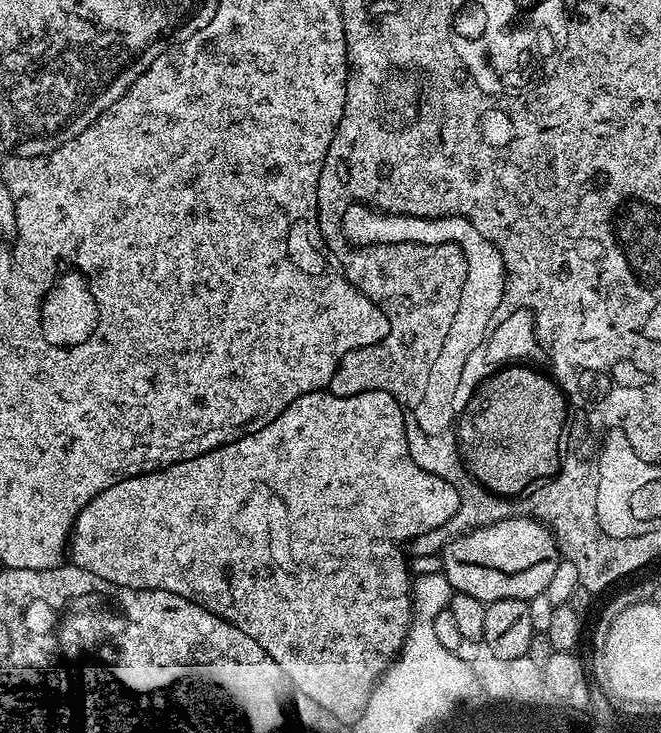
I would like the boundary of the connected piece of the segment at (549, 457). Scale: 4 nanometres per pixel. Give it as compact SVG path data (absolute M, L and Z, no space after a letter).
M510 364L501 367L490 375L481 377L475 384L477 385L473 389L471 387L467 391L467 394L465 395L464 411L457 417L457 422L454 426L456 429L457 451L460 454L460 458L463 461L469 476L473 478L473 481L483 485L485 489L497 496L512 498L521 495L537 482L554 476L556 472L559 471L559 465L562 459L562 441L568 420L567 397L561 391L559 385L543 371L526 364Z

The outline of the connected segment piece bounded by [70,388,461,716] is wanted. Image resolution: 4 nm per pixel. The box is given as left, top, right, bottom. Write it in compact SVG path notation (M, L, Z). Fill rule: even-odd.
M371 388L369 392L359 392L353 396L335 396L332 392L321 390L319 392L311 392L310 394L302 394L302 398L298 398L293 402L279 418L274 422L270 422L264 428L260 428L257 432L251 432L248 436L232 440L229 444L224 444L222 447L214 449L213 452L203 452L200 456L195 456L189 460L179 460L178 463L170 464L168 467L161 468L155 472L145 472L143 476L132 476L128 480L119 480L114 486L110 486L106 490L99 492L77 514L72 525L70 533L70 560L76 567L90 570L94 574L98 574L98 578L106 578L106 582L114 582L117 586L126 586L127 588L157 588L158 590L166 590L167 592L184 596L188 600L195 600L196 603L209 608L215 616L220 612L284 612L284 616L252 616L252 620L260 620L260 624L264 624L264 620L268 620L268 624L284 624L284 628L288 628L288 624L292 624L292 628L296 628L296 624L308 624L308 628L312 628L312 624L316 624L316 628L324 628L324 632L252 632L250 638L254 638L254 642L258 642L258 646L262 646L262 650L270 659L278 662L278 666L284 671L287 683L292 683L305 696L306 701L314 704L320 700L321 704L328 705L329 708L335 709L337 713L352 716L370 698L377 681L387 672L388 665L400 655L400 648L404 645L405 638L408 637L408 625L412 620L412 605L414 603L412 598L414 580L410 575L410 564L406 559L406 552L404 560L404 552L400 549L400 544L405 543L404 545L407 545L413 539L414 533L416 536L425 536L430 530L434 530L438 526L445 524L458 510L460 493L461 491L457 488L457 485L452 484L449 480L442 479L442 477L429 469L420 467L414 460L408 449L406 434L404 433L404 412L400 409L398 401L388 392ZM288 612L308 612L308 616L288 616ZM336 624L360 624L360 628L356 628L356 632L336 632Z

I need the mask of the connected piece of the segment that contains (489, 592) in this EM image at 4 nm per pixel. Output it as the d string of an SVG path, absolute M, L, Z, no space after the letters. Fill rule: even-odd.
M517 514L506 520L506 526L512 526L510 530L526 534L526 560L518 560L516 550L510 554L512 560L504 560L502 554L486 554L486 552L474 552L464 550L458 546L449 544L442 550L442 571L450 582L450 586L456 592L465 592L474 598L491 602L502 598L514 598L515 600L530 601L535 596L544 595L546 586L550 586L550 578L558 566L561 554L560 548L556 545L556 538L552 531L539 520L533 520L523 514ZM530 556L538 556L538 560L530 562ZM496 558L496 560L494 560Z

